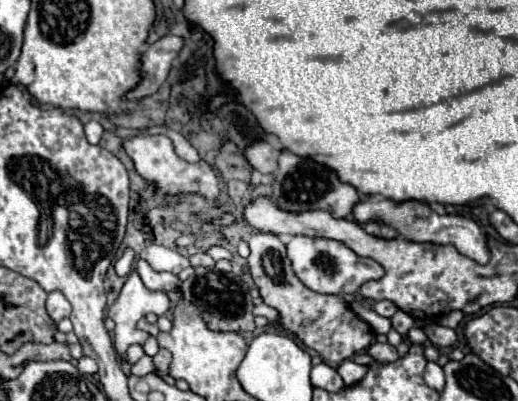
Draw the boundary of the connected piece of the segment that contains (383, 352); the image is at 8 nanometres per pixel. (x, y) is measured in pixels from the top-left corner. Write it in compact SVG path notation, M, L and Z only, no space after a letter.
M372 343L368 347L368 355L378 363L392 363L398 359L396 347L392 347L390 343Z

